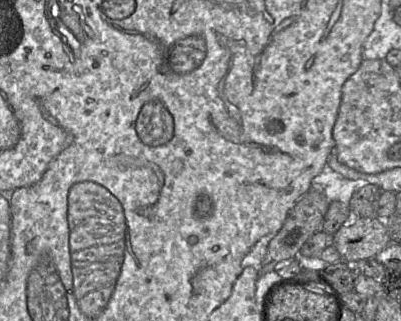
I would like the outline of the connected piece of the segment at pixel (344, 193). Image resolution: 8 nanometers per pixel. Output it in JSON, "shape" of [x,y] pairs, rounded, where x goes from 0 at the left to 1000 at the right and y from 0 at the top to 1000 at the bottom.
{"shape":[[[813,514],[803,536],[781,555],[773,592],[800,595],[820,626],[845,626],[870,642],[878,607],[915,573],[920,570],[908,561],[868,558]]]}

